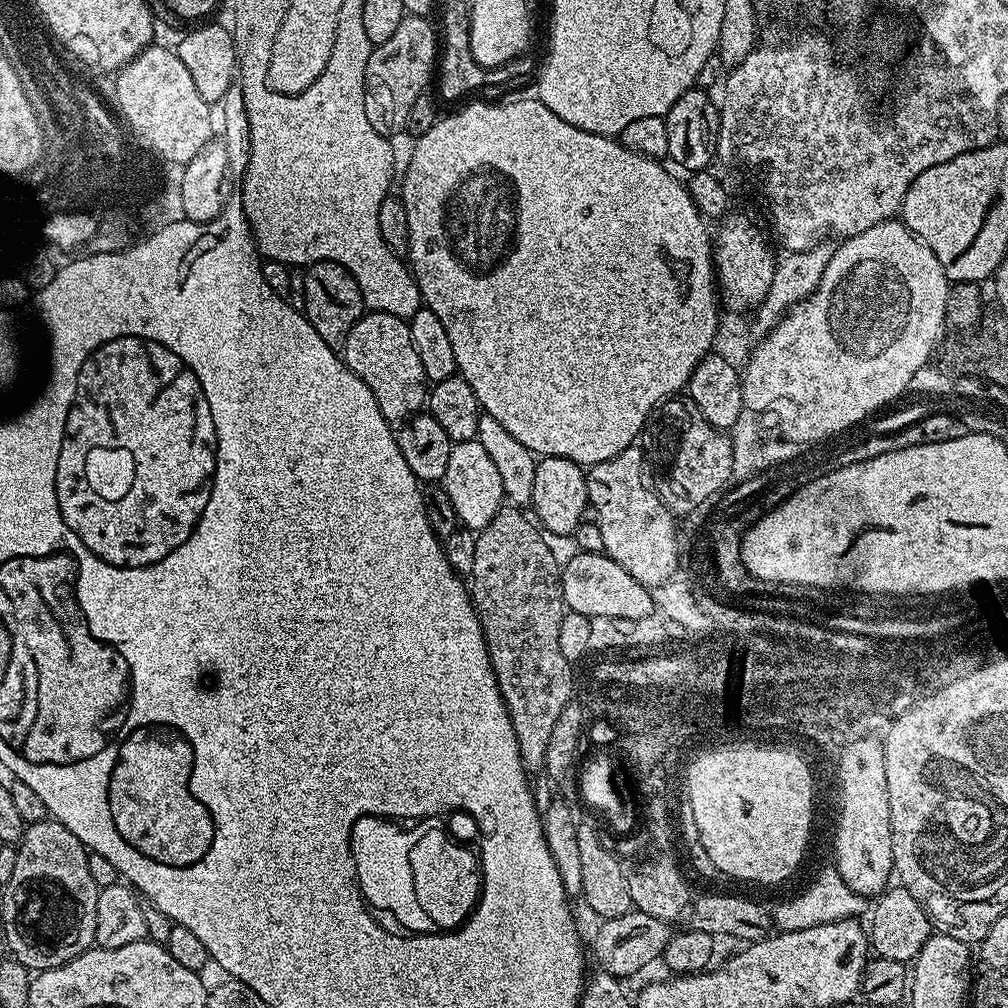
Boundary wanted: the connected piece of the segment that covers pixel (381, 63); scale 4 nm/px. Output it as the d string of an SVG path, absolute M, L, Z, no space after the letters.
M406 14L402 22L398 22L394 35L373 47L370 62L366 62L366 119L380 136L396 138L400 131L403 133L414 102L429 91L431 80L433 83L438 68L438 32L432 29L430 21L428 16Z

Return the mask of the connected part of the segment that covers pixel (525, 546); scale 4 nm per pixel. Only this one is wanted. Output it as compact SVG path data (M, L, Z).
M505 506L488 525L476 532L474 546L474 570L470 577L470 595L476 616L486 638L492 669L504 699L514 734L518 738L518 750L525 769L543 769L546 746L550 746L550 734L554 722L562 715L564 700L568 695L568 671L572 666L562 658L558 646L558 629L566 611L562 594L561 561L556 561L552 548L547 544L545 533L531 519L523 516L516 506Z

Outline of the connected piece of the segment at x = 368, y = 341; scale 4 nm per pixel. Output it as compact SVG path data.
M365 311L346 338L342 359L350 371L370 386L378 410L382 410L389 422L411 420L427 405L430 381L426 378L426 370L422 370L418 350L414 350L408 321L394 314Z

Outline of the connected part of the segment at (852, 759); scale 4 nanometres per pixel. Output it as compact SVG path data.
M874 743L856 744L852 752L844 757L844 772L838 781L840 788L840 817L836 820L836 837L832 840L832 848L836 851L834 867L836 872L859 896L875 898L889 887L894 876L892 859L892 831L890 830L890 794L886 794L886 758L884 751Z

